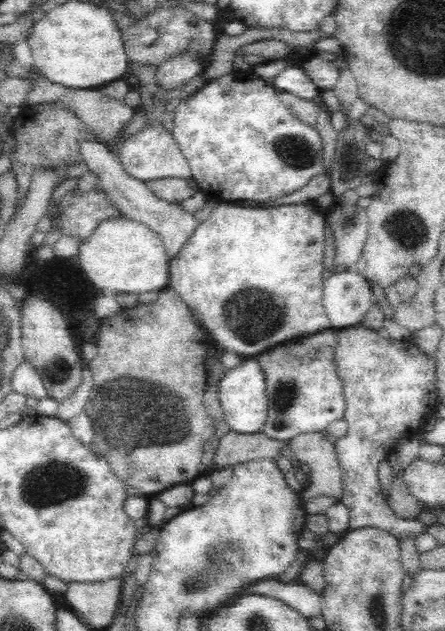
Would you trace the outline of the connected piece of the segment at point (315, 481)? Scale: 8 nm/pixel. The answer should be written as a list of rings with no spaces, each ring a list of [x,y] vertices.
[[[312,431],[300,433],[291,438],[288,442],[289,447],[297,460],[305,464],[308,471],[308,486],[303,488],[299,493],[304,502],[315,496],[328,495],[340,500],[343,493],[343,484],[341,481],[341,470],[339,467],[338,457],[336,456],[334,445],[322,435],[321,431]]]

